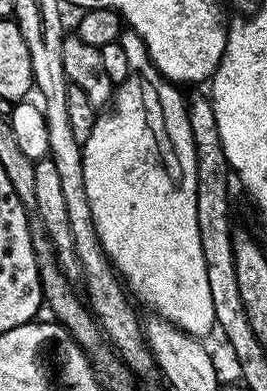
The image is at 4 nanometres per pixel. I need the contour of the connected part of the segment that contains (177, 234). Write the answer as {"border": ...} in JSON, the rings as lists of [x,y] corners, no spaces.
{"border":[[[122,32],[119,40],[123,51],[127,51],[129,77],[116,86],[111,108],[104,115],[98,116],[91,135],[83,143],[86,195],[90,201],[94,226],[97,229],[98,239],[101,241],[105,255],[111,262],[113,269],[119,274],[120,280],[127,283],[128,292],[134,298],[137,296],[143,304],[153,305],[152,312],[156,316],[171,322],[173,325],[178,325],[184,333],[190,333],[192,337],[205,339],[209,332],[214,332],[215,322],[211,290],[207,281],[207,267],[204,265],[203,246],[200,243],[199,223],[196,215],[196,151],[193,146],[191,127],[188,125],[188,113],[185,110],[186,98],[183,95],[181,97],[182,90],[174,82],[165,80],[161,72],[154,67],[152,59],[149,58],[147,47],[143,43],[143,39],[139,39],[137,33]]]}

